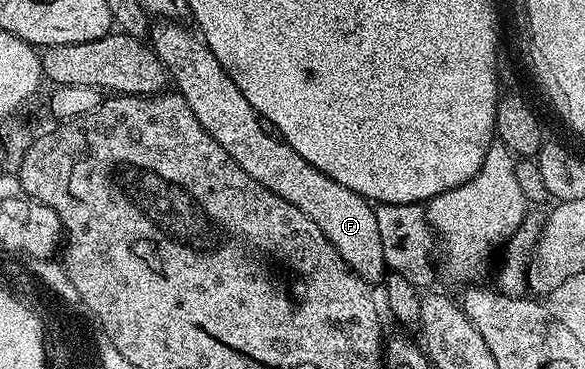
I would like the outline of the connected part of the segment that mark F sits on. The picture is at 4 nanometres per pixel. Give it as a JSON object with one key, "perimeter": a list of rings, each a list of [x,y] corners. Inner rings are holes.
{"perimeter":[[[169,21],[154,22],[148,32],[147,39],[153,51],[161,58],[168,78],[172,82],[173,79],[177,82],[176,90],[185,98],[187,105],[191,105],[191,113],[195,113],[199,125],[203,125],[203,129],[207,129],[207,133],[211,133],[211,137],[215,137],[215,141],[219,141],[219,145],[223,145],[223,149],[227,149],[227,153],[231,153],[235,165],[239,165],[239,169],[243,169],[243,173],[247,173],[247,177],[255,177],[255,181],[259,181],[259,185],[269,187],[279,197],[283,197],[283,201],[291,201],[291,205],[303,209],[303,213],[307,213],[307,217],[311,217],[311,221],[315,221],[315,225],[319,225],[319,229],[323,229],[323,237],[327,237],[327,241],[331,241],[331,245],[335,245],[339,257],[343,257],[346,265],[359,278],[364,279],[370,285],[376,285],[377,282],[380,284],[386,274],[387,266],[384,261],[383,245],[380,243],[374,204],[370,200],[364,199],[359,193],[347,189],[347,185],[339,185],[339,181],[327,177],[327,173],[315,169],[315,165],[303,161],[303,157],[299,157],[299,153],[295,153],[295,149],[291,149],[291,145],[287,145],[284,139],[267,137],[267,133],[263,133],[263,128],[259,125],[257,111],[249,104],[247,97],[243,97],[243,93],[239,93],[235,81],[231,81],[231,77],[227,77],[227,73],[223,69],[223,65],[219,65],[215,53],[211,53],[209,46],[194,32],[193,36],[191,32],[180,31],[177,27],[180,26]]]}

